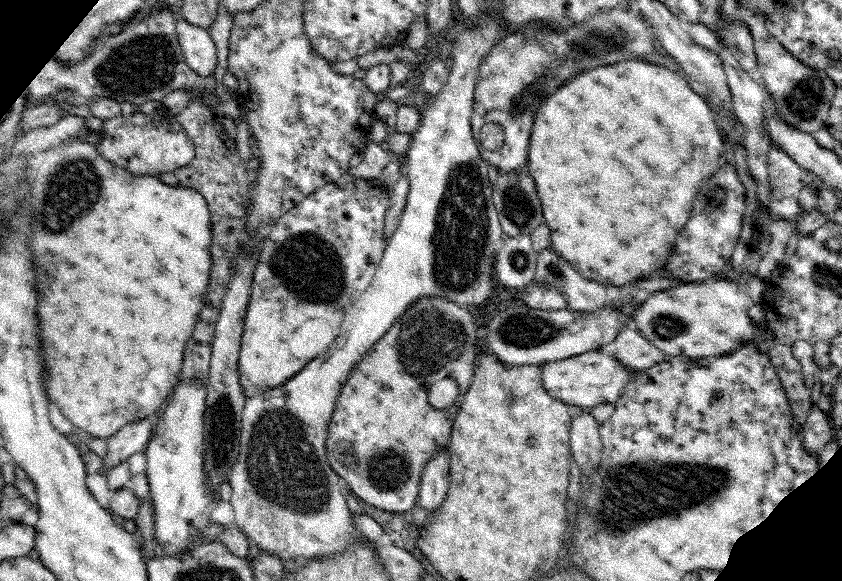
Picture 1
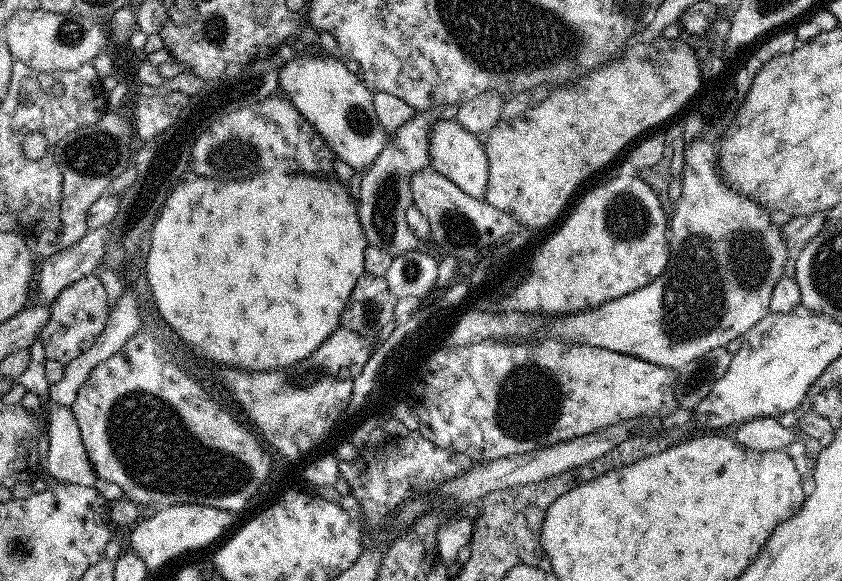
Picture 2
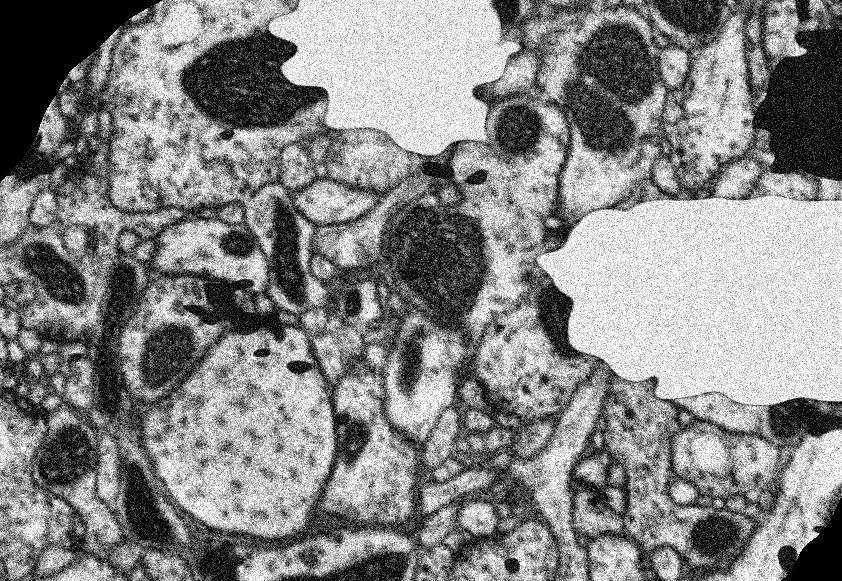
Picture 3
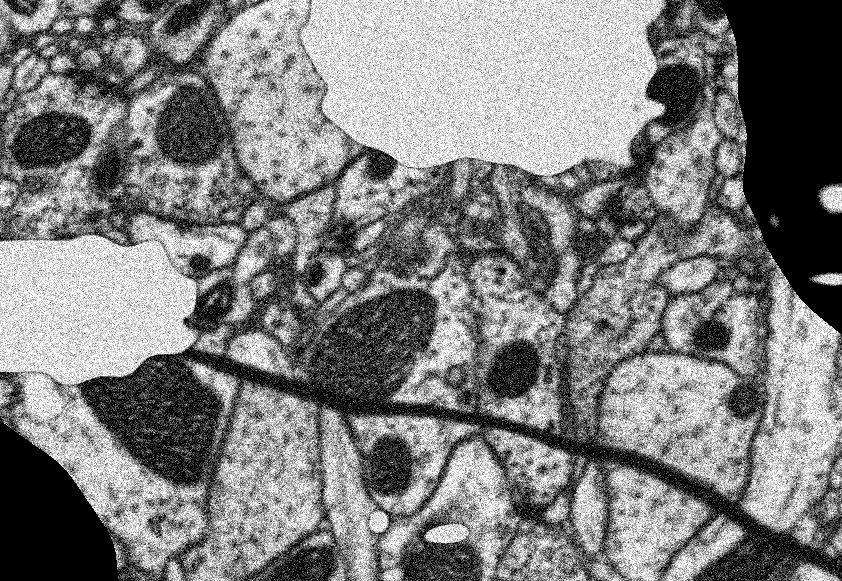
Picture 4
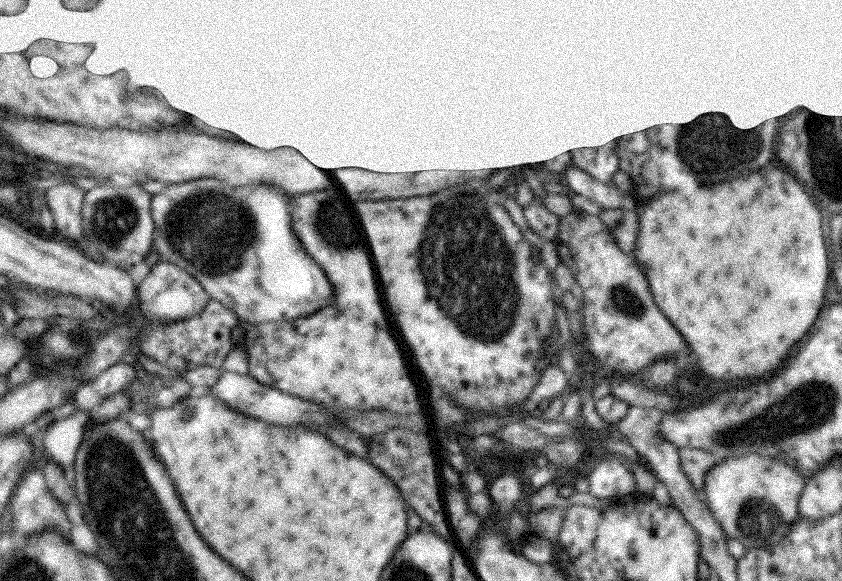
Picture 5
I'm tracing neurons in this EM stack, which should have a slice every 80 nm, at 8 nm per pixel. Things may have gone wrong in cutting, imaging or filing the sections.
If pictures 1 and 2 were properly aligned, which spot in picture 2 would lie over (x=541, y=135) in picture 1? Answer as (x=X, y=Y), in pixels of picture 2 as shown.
(x=298, y=345)

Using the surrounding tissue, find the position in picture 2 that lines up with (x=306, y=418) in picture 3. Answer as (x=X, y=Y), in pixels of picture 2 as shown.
(x=304, y=313)

